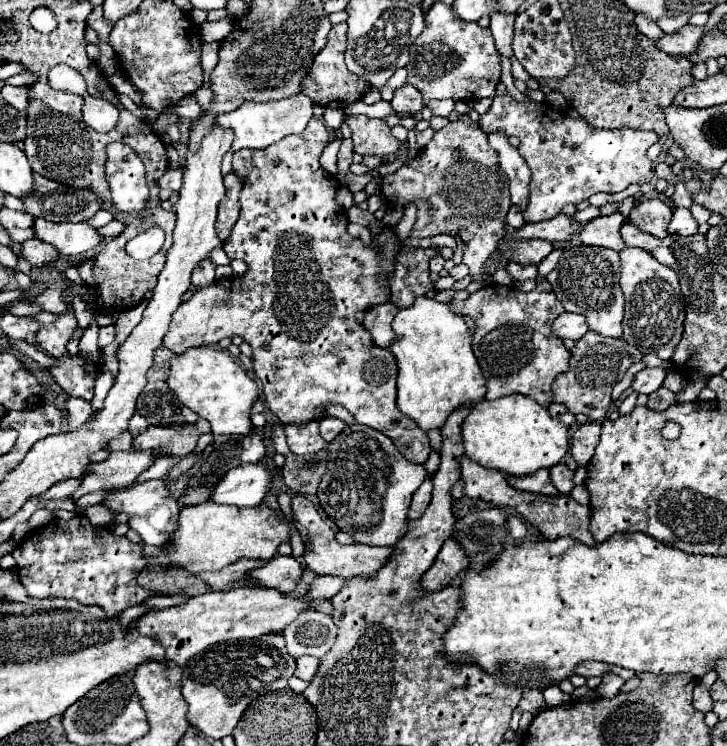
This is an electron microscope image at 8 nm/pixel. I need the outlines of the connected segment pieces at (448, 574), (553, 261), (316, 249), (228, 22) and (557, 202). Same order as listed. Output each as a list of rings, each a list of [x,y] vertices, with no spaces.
[[[452,536],[444,542],[442,550],[436,556],[434,566],[426,572],[426,578],[422,582],[422,586],[426,586],[426,590],[440,590],[444,584],[448,584],[458,572],[462,572],[468,566],[468,556],[466,550],[462,548],[462,544],[458,544],[458,540],[454,540]]]
[[[555,248],[538,266],[538,278],[546,276],[558,265],[558,260],[562,255],[562,249]]]
[[[312,118],[302,134],[286,136],[264,150],[238,150],[232,160],[234,174],[242,178],[240,218],[224,242],[228,258],[240,258],[248,264],[246,274],[220,278],[206,290],[196,290],[194,296],[178,306],[172,314],[170,330],[162,340],[162,348],[174,354],[186,352],[192,346],[216,344],[222,338],[242,336],[254,350],[254,374],[262,380],[262,390],[268,408],[282,424],[306,426],[312,420],[326,416],[326,406],[342,404],[350,410],[358,424],[366,424],[386,434],[400,454],[424,464],[430,454],[430,442],[410,418],[396,406],[396,362],[388,350],[378,348],[370,332],[356,322],[358,310],[368,310],[388,302],[386,274],[394,270],[394,250],[398,244],[389,227],[382,227],[379,237],[368,245],[358,242],[346,232],[346,210],[336,202],[338,180],[322,170],[320,154],[330,144],[330,130],[324,122]]]
[[[226,16],[220,22],[202,24],[200,34],[202,34],[202,40],[210,44],[210,42],[222,42],[230,30],[232,30],[232,16]]]
[[[510,96],[494,98],[490,110],[480,118],[484,132],[502,130],[520,138],[520,156],[532,170],[530,198],[524,210],[526,222],[542,222],[558,216],[566,204],[588,200],[596,192],[620,192],[630,184],[646,184],[654,166],[646,158],[646,150],[658,140],[654,132],[642,130],[604,130],[590,126],[584,118],[570,118],[548,104],[520,104]]]

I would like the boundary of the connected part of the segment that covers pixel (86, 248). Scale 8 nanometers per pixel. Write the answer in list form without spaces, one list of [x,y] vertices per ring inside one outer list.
[[[36,218],[32,230],[38,240],[52,244],[62,256],[68,256],[68,258],[74,258],[76,254],[92,252],[102,240],[96,228],[84,222],[80,224],[48,222],[44,218]]]

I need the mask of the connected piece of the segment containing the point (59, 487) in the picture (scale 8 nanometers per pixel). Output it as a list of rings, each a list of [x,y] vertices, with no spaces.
[[[62,480],[62,482],[56,482],[52,488],[48,488],[44,494],[36,496],[40,502],[48,502],[48,500],[72,500],[72,494],[76,492],[80,480]]]

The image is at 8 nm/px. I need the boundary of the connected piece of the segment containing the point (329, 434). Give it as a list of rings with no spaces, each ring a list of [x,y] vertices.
[[[326,416],[326,418],[320,420],[320,436],[322,436],[326,442],[330,442],[330,440],[336,438],[336,434],[340,434],[340,430],[342,430],[344,426],[346,426],[346,424],[344,424],[342,420]]]

